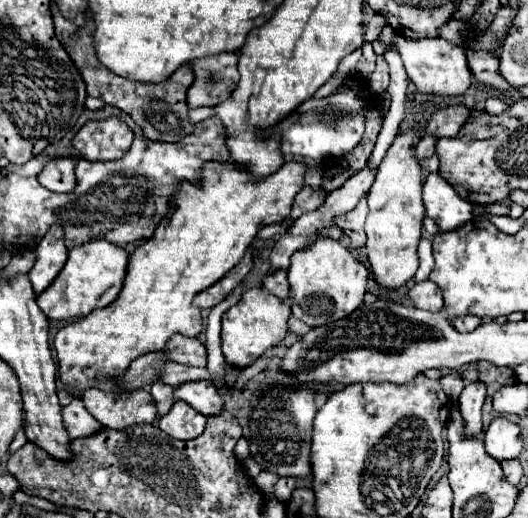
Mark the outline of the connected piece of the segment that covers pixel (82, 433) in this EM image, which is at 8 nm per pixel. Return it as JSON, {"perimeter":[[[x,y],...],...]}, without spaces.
{"perimeter":[[[74,399],[70,405],[66,405],[62,409],[62,417],[72,439],[86,439],[102,431],[102,425],[98,425],[98,421],[90,417],[90,413],[86,411],[80,399]]]}

